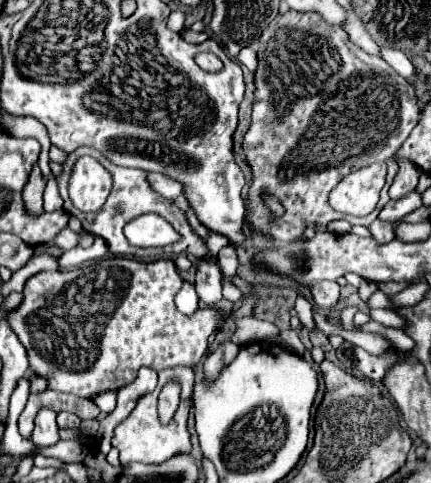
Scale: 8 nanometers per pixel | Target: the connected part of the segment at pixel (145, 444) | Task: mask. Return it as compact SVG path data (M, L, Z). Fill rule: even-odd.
M177 366L159 372L159 384L157 384L157 388L151 394L141 396L137 400L137 406L129 414L129 418L115 428L113 446L119 448L121 464L129 464L129 462L161 464L161 462L177 456L177 454L185 454L185 452L191 450L191 434L187 430L187 418L189 418L189 410L191 410L193 384L195 384L195 372L193 372L191 366ZM173 378L177 378L181 382L181 404L179 404L175 420L169 426L163 426L159 422L159 416L157 416L157 396L159 396L159 390L163 388L163 384L167 380L173 380Z

